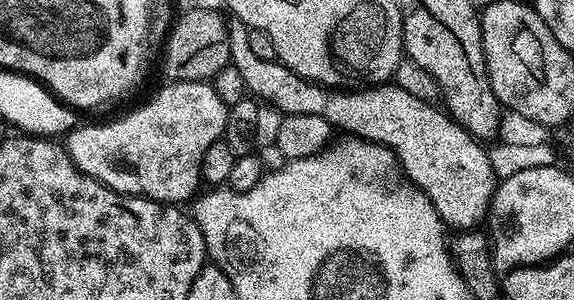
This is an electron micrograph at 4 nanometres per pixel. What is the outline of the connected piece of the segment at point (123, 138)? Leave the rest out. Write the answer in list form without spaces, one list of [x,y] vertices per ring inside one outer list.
[[[172,81],[167,84],[145,105],[138,106],[133,113],[128,113],[109,125],[81,124],[72,129],[66,137],[66,148],[72,162],[95,181],[100,181],[119,193],[163,201],[166,205],[179,206],[184,203],[180,201],[191,202],[201,188],[199,185],[202,185],[202,155],[206,147],[210,147],[210,143],[223,138],[229,106],[222,103],[215,84],[208,81]]]

